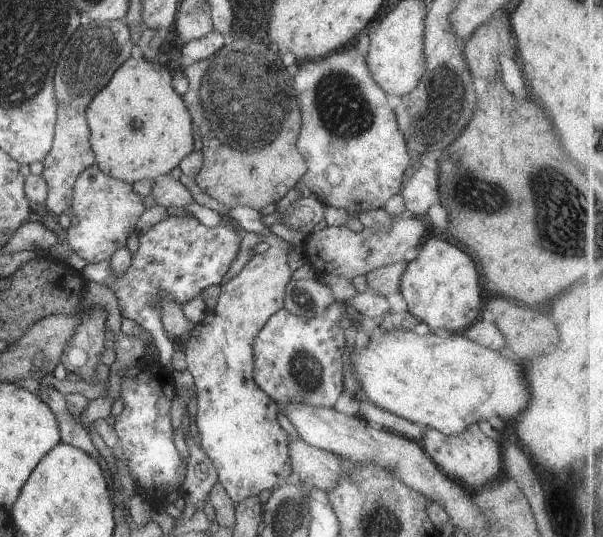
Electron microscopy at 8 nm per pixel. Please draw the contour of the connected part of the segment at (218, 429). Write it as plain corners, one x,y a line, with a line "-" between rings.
236,205
230,207
228,216
238,222
247,232
260,232
265,234
268,250
256,254
232,280
221,284
218,304
206,313
206,316
192,330
190,338
180,347
185,351
186,360
195,380
196,391
196,420
194,422
194,435
206,456
212,460
217,470
218,480
234,504
260,496
264,490
274,490
290,474
292,464
288,456
289,434
278,423
278,405
256,383
254,375
253,342
263,326
266,326
270,316
278,310
284,309
284,295
286,286
290,284
290,265
288,254
292,245
278,237
270,227
264,226
263,214
248,206

